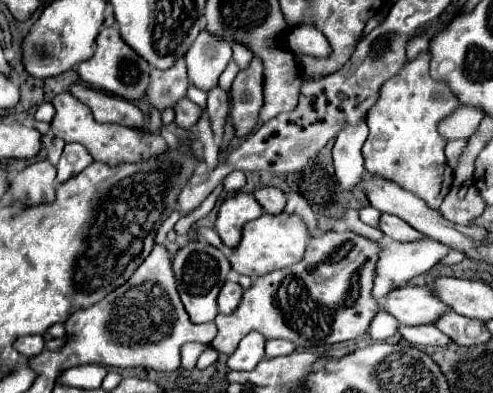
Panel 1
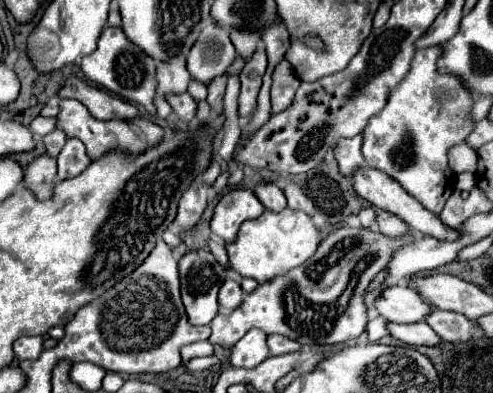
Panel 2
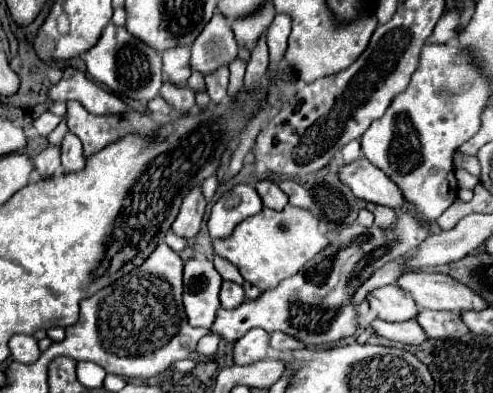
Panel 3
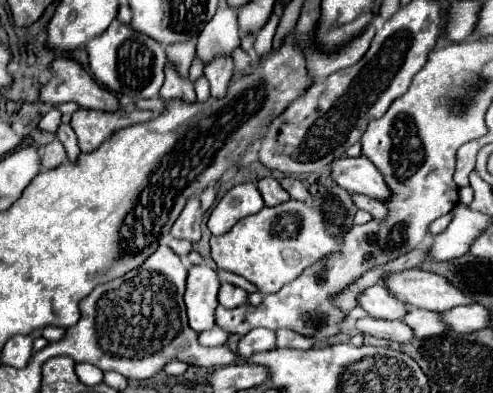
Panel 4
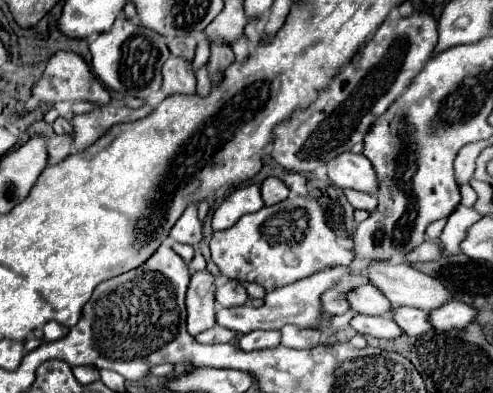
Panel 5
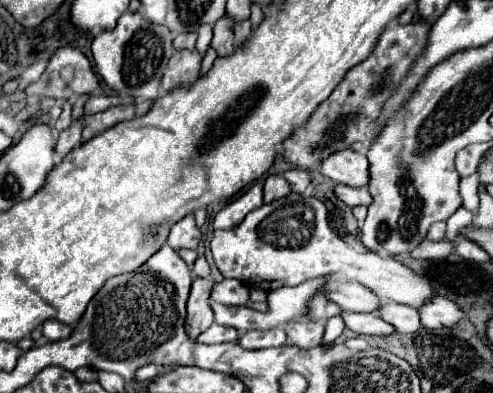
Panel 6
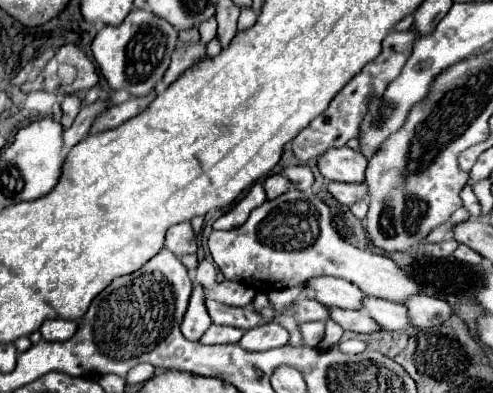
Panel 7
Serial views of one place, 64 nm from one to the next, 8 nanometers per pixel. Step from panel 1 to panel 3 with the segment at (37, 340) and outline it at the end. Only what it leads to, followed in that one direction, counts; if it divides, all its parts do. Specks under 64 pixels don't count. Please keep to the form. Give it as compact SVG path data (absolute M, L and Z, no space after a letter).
M16 334L16 336L12 336L8 346L10 346L10 360L18 362L18 364L32 364L40 356L38 342L34 336Z

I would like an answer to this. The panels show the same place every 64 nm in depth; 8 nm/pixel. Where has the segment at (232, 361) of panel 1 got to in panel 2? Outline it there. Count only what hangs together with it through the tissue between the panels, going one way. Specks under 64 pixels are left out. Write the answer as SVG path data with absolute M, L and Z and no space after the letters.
M252 328L238 344L232 348L230 364L238 368L254 368L269 356L267 335Z

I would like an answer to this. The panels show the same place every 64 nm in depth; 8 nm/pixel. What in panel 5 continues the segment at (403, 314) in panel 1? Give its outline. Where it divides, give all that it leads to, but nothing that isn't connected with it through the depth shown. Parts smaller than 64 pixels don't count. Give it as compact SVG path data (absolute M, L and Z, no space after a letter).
M362 284L354 290L350 290L344 296L344 300L350 304L350 310L368 314L368 316L382 316L382 314L390 314L390 310L392 310L388 300L372 284Z

